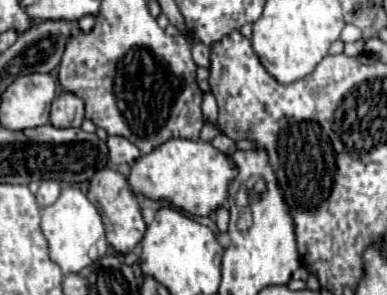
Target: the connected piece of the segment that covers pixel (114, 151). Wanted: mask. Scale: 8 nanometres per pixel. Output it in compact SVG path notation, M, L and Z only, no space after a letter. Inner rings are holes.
M117 135L107 137L107 147L111 163L133 163L141 155L141 151L129 139Z

